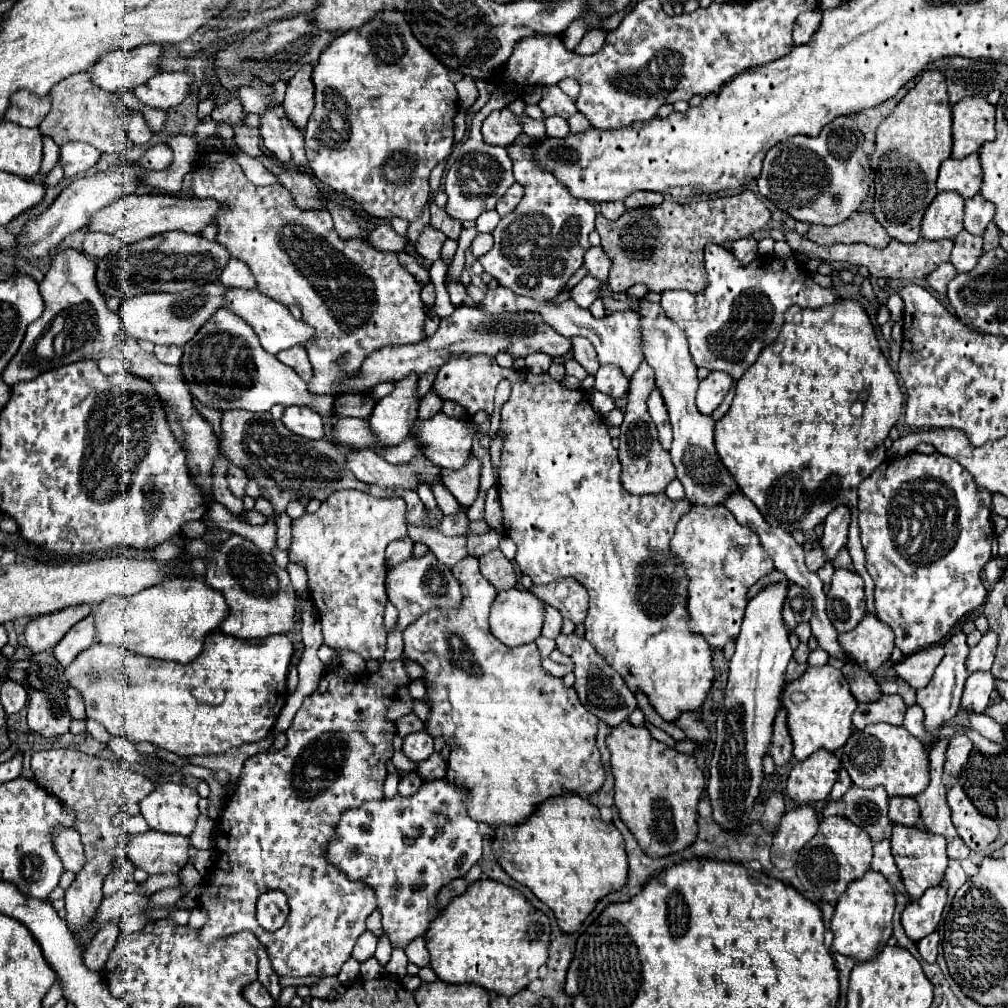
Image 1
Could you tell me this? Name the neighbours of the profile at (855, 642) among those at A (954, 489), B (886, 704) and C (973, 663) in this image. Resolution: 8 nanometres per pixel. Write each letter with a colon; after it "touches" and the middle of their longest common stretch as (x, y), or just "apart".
A: touches (887, 626)
B: apart
C: apart

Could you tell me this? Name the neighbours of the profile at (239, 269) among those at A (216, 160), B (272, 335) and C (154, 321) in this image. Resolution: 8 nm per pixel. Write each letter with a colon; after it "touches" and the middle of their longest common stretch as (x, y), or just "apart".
A: touches (248, 267)
B: touches (243, 288)
C: touches (223, 283)

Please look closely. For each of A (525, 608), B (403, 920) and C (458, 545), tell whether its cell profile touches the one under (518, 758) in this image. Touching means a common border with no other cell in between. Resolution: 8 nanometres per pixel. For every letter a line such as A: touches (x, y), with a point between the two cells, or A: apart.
A: touches (495, 635)
B: touches (466, 797)
C: touches (459, 561)

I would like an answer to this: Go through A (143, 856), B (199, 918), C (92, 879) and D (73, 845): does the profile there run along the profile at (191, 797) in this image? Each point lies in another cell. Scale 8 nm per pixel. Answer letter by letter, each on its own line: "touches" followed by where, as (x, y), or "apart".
A: touches (170, 833)
B: apart
C: touches (144, 798)
D: apart

